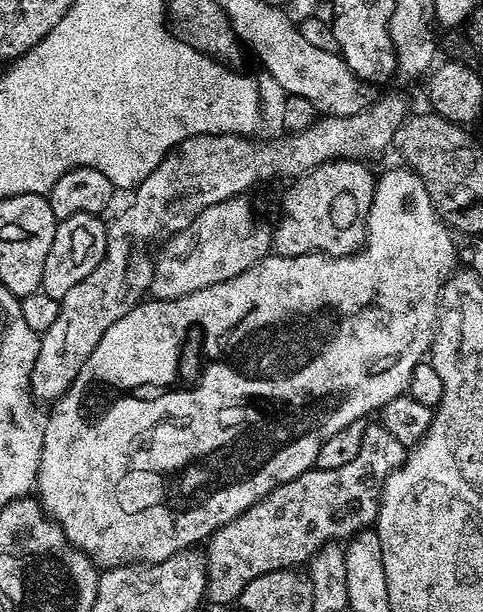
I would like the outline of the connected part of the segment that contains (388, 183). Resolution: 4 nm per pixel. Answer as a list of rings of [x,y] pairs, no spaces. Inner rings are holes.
[[[408,167],[400,168],[389,169],[382,177],[378,176],[376,178],[373,188],[373,202],[369,212],[367,236],[363,248],[356,255],[351,257],[326,257],[324,255],[282,257],[280,255],[270,255],[264,257],[257,265],[253,265],[243,275],[224,281],[219,285],[200,289],[195,293],[189,293],[186,297],[177,297],[173,301],[148,299],[149,301],[143,302],[142,305],[141,302],[134,304],[129,313],[123,315],[123,319],[119,319],[119,323],[115,323],[115,327],[111,327],[111,331],[107,331],[107,335],[103,335],[99,347],[95,347],[95,351],[91,351],[87,363],[83,363],[79,375],[73,380],[68,391],[59,400],[52,402],[50,409],[53,410],[48,410],[45,423],[45,442],[41,452],[41,466],[37,472],[35,489],[39,494],[39,500],[46,514],[65,530],[68,540],[78,549],[81,549],[82,552],[88,554],[98,566],[114,567],[134,563],[156,563],[166,560],[169,556],[175,556],[177,552],[183,549],[194,548],[198,544],[196,541],[202,540],[201,542],[204,542],[212,537],[215,530],[222,529],[227,523],[231,523],[240,513],[251,508],[256,501],[263,499],[271,491],[275,491],[275,487],[279,487],[283,483],[303,475],[308,469],[314,468],[317,463],[319,449],[323,447],[323,443],[327,443],[327,439],[331,439],[331,435],[335,435],[335,431],[362,420],[366,416],[364,413],[374,412],[373,414],[376,414],[385,408],[387,402],[402,396],[408,390],[409,382],[413,379],[413,372],[417,365],[422,364],[424,357],[421,356],[425,352],[425,356],[430,352],[431,344],[429,345],[429,340],[433,337],[433,320],[437,317],[437,296],[440,295],[441,288],[444,287],[445,280],[449,277],[449,272],[457,265],[457,245],[453,242],[452,235],[449,234],[450,226],[446,224],[442,214],[438,213],[437,208],[433,205],[429,188],[425,186],[425,180]]]

